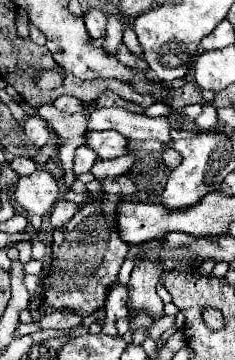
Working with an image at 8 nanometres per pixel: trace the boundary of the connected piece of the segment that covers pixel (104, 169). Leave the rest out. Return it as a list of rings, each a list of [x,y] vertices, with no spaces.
[[[129,152],[127,156],[119,156],[113,160],[97,160],[95,166],[91,168],[91,174],[95,178],[115,178],[119,174],[129,172],[133,164],[135,164],[135,154]]]

